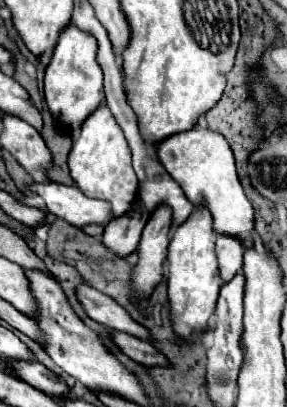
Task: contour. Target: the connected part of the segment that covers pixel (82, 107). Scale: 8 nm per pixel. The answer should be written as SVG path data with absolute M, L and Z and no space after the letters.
M69 24L57 42L53 58L45 72L45 102L57 126L65 132L79 128L89 114L103 104L103 72L95 60L97 40Z

